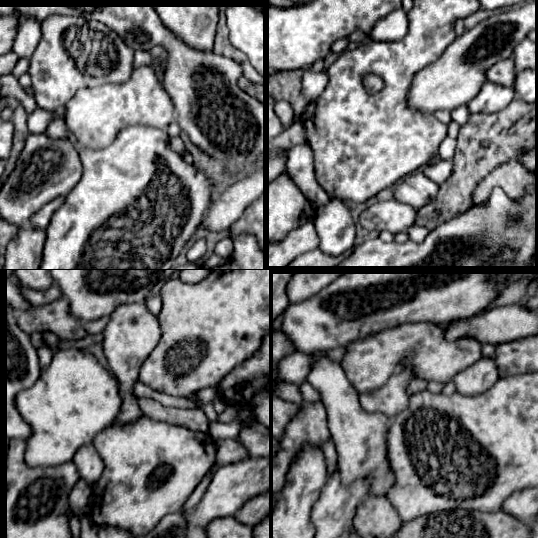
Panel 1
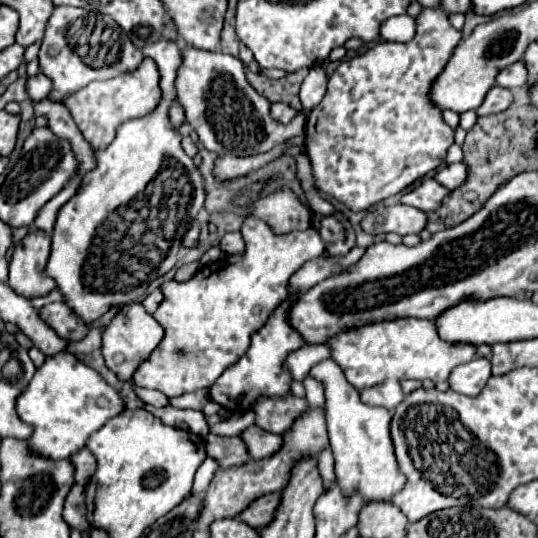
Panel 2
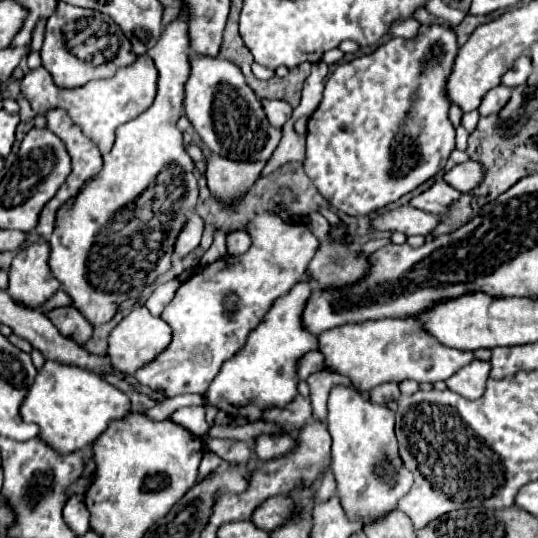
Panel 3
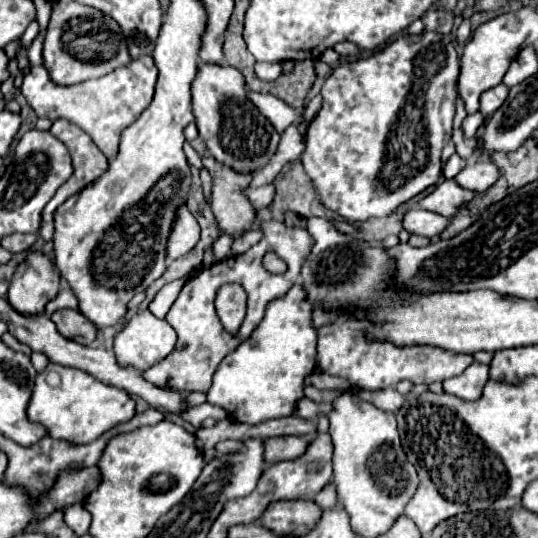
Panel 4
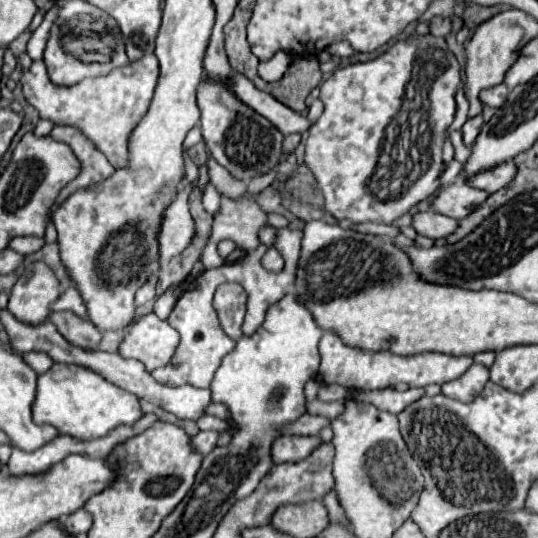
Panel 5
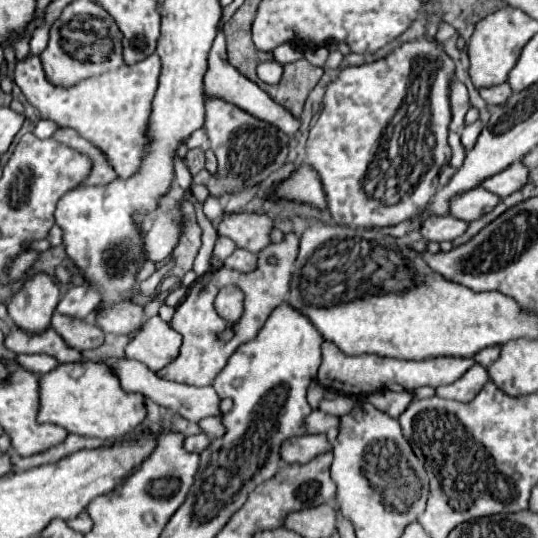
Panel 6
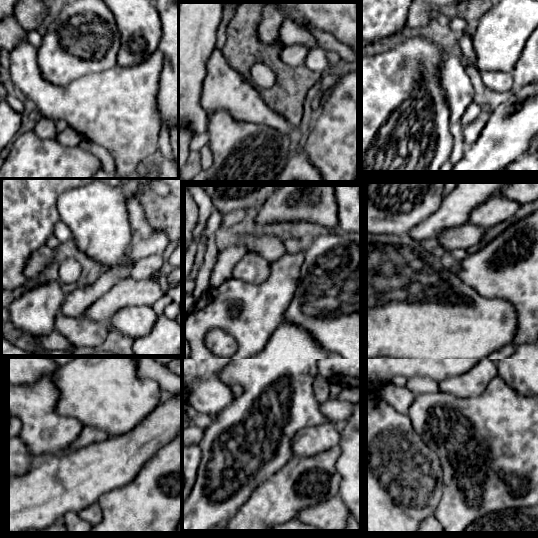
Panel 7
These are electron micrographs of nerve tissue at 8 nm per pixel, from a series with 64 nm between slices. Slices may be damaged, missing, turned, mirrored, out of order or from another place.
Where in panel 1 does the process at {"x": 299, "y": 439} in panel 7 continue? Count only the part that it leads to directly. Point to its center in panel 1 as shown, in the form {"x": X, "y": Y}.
{"x": 262, "y": 442}

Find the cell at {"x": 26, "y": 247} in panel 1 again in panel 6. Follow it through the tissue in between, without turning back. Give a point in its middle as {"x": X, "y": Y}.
{"x": 31, "y": 310}

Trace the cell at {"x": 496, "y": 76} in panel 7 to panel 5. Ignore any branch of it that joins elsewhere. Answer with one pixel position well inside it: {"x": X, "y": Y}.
{"x": 496, "y": 97}

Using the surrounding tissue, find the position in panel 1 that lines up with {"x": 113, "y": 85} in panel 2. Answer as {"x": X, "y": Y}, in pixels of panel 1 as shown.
{"x": 106, "y": 91}

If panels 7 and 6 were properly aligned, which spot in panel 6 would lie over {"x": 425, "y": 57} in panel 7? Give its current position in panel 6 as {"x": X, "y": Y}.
{"x": 422, "y": 67}

